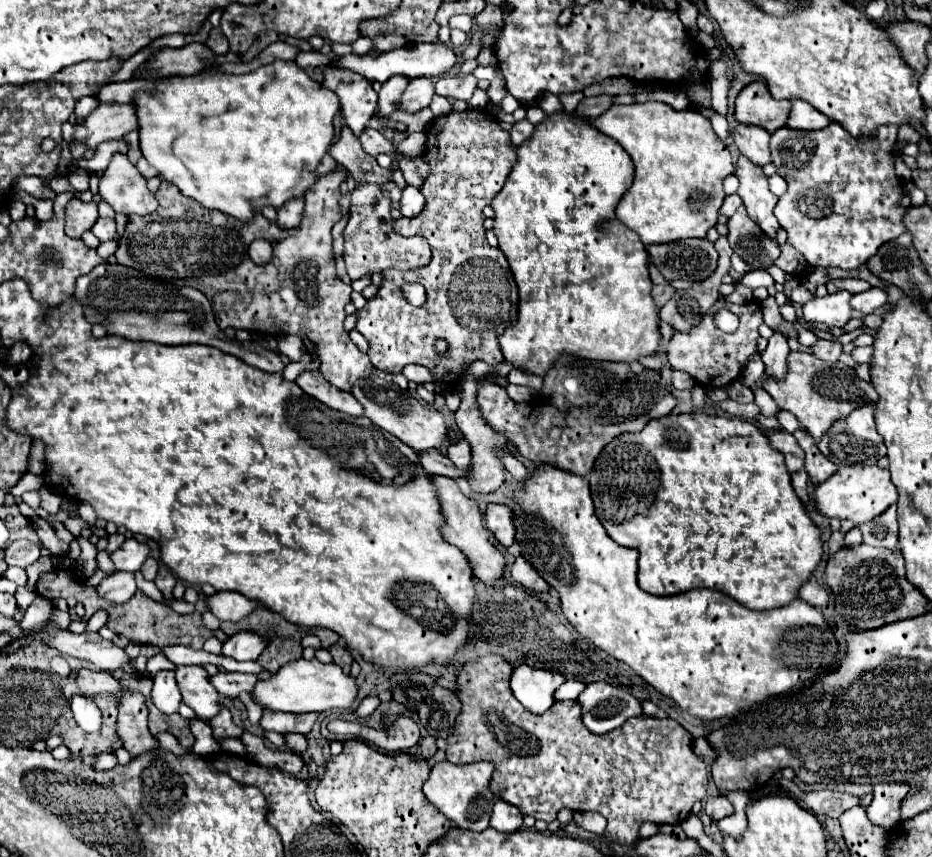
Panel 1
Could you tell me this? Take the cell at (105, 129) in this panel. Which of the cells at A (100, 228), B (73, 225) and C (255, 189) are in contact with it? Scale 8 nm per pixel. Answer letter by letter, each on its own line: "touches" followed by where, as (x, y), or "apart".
A: apart
B: apart
C: touches (136, 115)

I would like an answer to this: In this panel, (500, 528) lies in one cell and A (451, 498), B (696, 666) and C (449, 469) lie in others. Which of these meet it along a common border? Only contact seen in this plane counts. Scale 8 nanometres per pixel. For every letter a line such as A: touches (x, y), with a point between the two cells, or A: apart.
A: touches (487, 526)
B: touches (514, 524)
C: apart

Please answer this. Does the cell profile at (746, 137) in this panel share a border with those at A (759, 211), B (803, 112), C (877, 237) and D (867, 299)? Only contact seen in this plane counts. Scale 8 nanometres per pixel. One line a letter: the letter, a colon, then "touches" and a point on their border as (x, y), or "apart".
A: touches (751, 160)
B: apart
C: touches (770, 149)
D: apart

